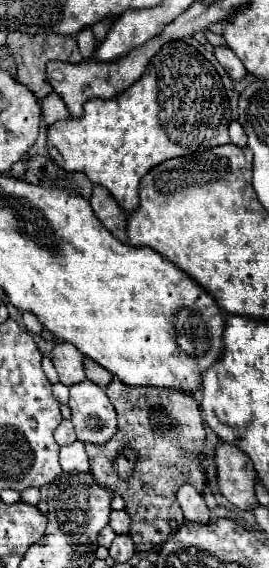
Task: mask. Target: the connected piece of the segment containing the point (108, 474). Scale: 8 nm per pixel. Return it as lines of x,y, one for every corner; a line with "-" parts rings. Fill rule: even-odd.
113,377
113,381
105,387
105,393
117,411
117,433
111,441
103,445
85,443
91,471
97,481
113,485
113,491
117,491
125,499
125,511
133,521
129,535
133,535
135,539
135,549
149,551
169,539
169,519
175,519
179,525
185,521
183,511
177,503
177,489
185,483
195,485
197,491
203,489
203,465
199,461
191,461
191,457
185,457
181,453
181,447
187,447
195,453
203,451
205,427
201,421
199,405
193,393
167,387
133,387
121,383
117,377
-
121,445
133,445
133,449
139,451
137,469
133,471
133,477
129,477
129,481
125,483
113,477
111,465
111,459

